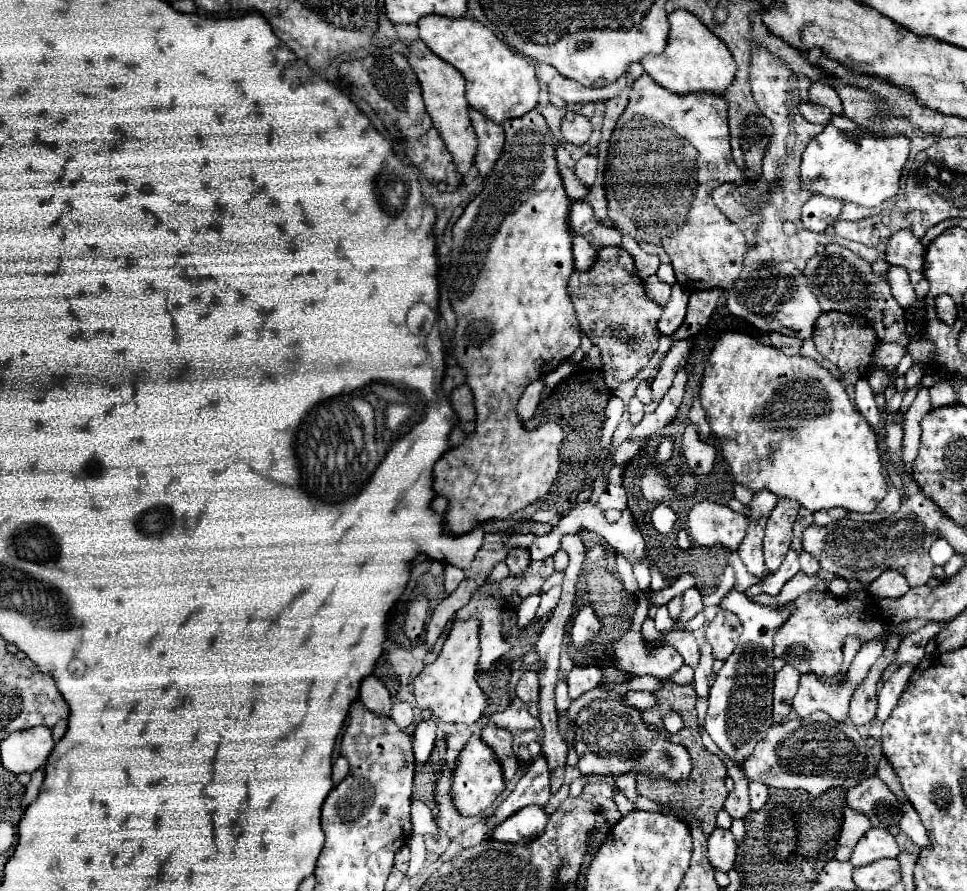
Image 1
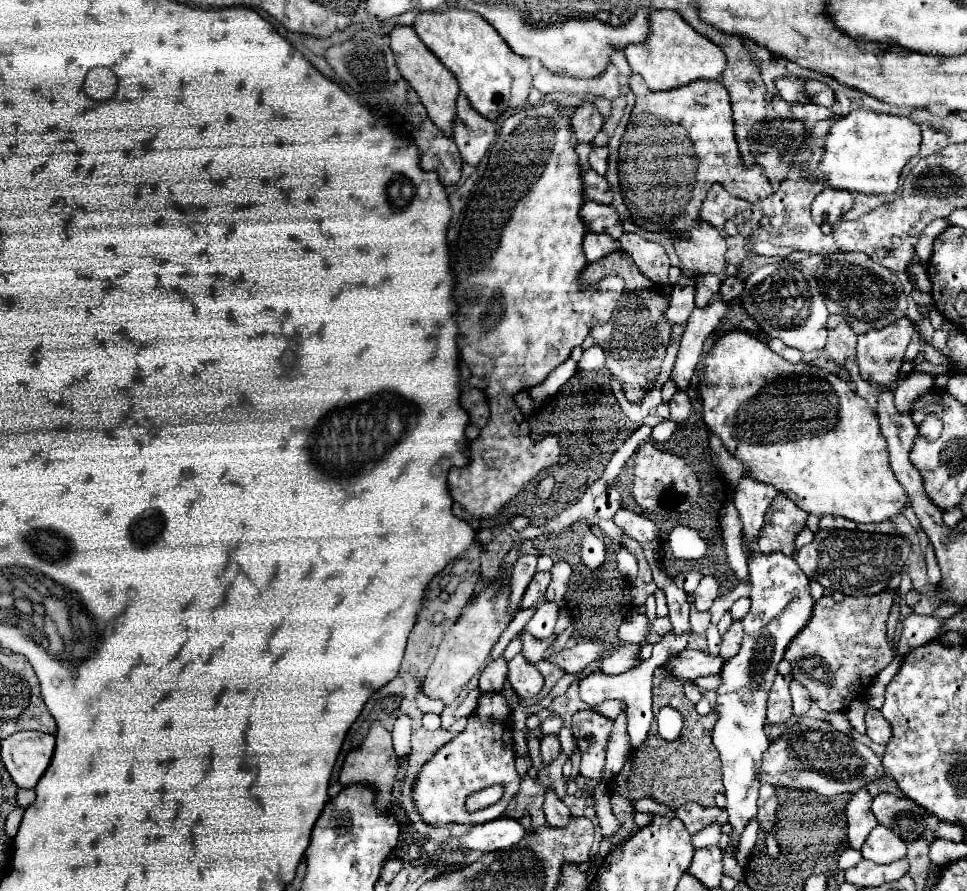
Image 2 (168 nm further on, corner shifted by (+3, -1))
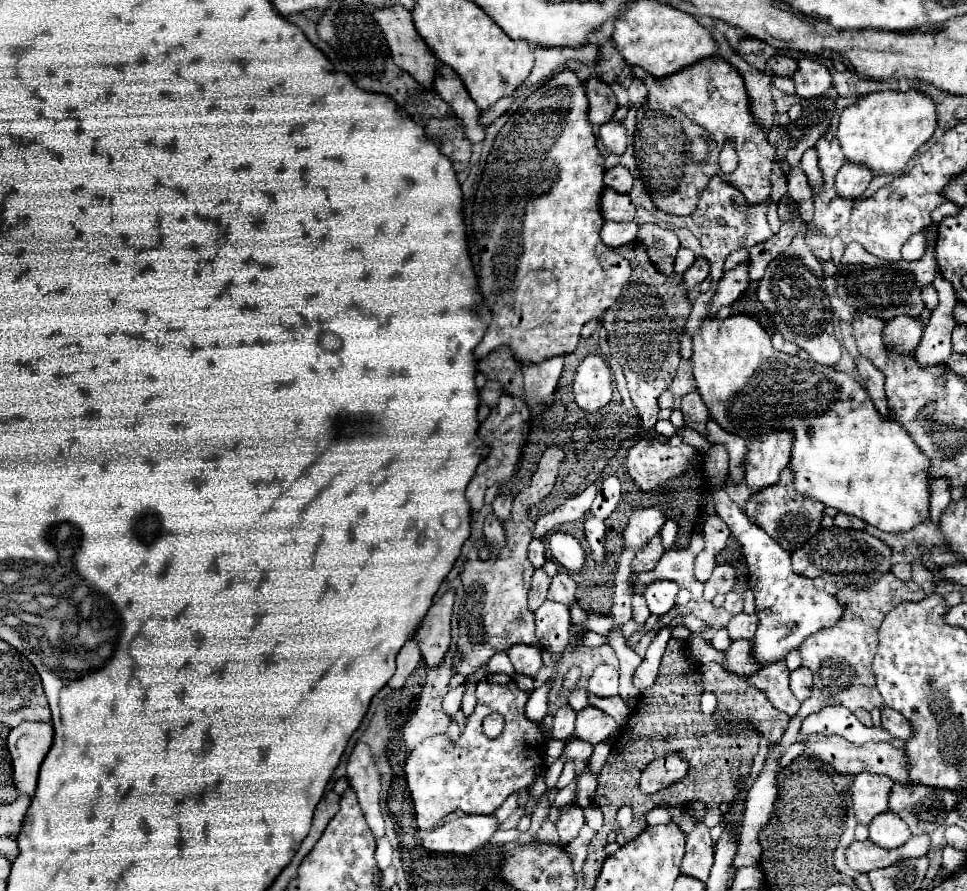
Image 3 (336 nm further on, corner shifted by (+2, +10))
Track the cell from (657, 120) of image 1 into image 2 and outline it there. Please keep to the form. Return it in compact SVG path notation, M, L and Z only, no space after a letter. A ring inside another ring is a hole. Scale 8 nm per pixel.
M634 74L630 90L636 94L630 116L638 118L630 118L620 140L618 180L632 224L672 238L684 276L714 274L726 280L726 238L712 224L698 220L708 188L720 182L732 196L750 202L772 194L772 186L758 166L742 166L726 88L720 80L696 80L674 90L652 92L642 76Z

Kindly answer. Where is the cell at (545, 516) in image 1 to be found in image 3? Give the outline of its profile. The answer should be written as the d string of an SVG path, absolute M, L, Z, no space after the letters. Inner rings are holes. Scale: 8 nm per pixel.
M501 493L495 497L493 501L493 511L499 517L499 521L507 521L511 517L511 503L513 503L513 495L511 493Z

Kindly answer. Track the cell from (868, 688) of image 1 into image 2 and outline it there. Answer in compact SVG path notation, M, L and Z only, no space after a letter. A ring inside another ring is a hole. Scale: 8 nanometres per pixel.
M868 708L864 720L866 720L866 734L870 736L870 740L876 742L876 744L886 744L888 738L892 736L892 728L890 728L890 724L882 718L880 710Z

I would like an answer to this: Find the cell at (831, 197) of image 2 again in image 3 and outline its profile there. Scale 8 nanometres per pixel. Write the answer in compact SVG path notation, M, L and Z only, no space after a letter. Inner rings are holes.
M847 161L839 169L837 179L835 179L837 193L841 197L859 199L863 195L863 191L869 187L873 177L875 177L875 173L869 173L869 169L865 169L863 165L849 165L849 161Z

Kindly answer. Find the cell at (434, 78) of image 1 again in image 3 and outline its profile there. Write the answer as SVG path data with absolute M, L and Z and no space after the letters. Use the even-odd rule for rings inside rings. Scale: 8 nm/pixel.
M391 5L391 7L379 7L373 11L373 17L377 21L377 25L381 27L387 45L391 49L393 61L397 67L401 67L403 71L411 73L423 87L431 87L433 85L433 75L435 75L435 55L429 51L429 47L425 45L425 41L419 37L413 21L411 21L411 11L405 9L403 5Z

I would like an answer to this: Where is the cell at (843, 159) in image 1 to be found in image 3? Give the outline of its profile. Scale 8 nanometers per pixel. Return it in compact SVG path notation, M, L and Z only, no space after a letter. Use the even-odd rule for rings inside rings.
M887 89L859 97L857 103L849 105L839 121L837 139L843 147L847 161L865 163L873 171L897 173L903 171L915 151L931 139L937 129L937 109L929 95L909 89L905 93Z

